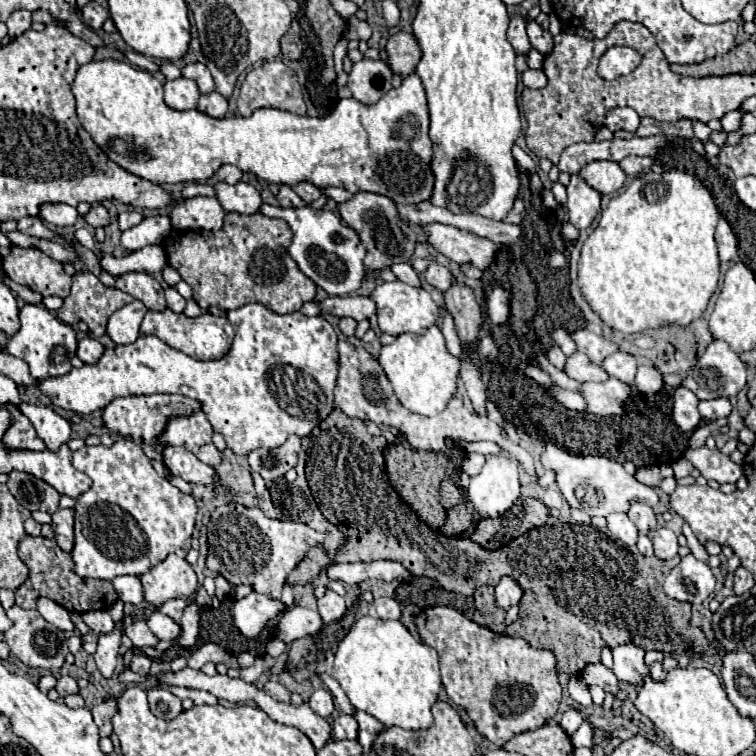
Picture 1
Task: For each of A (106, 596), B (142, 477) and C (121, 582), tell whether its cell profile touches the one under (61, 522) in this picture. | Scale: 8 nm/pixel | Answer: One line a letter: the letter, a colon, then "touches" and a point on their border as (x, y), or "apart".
A: touches (60, 547)
B: touches (73, 529)
C: apart

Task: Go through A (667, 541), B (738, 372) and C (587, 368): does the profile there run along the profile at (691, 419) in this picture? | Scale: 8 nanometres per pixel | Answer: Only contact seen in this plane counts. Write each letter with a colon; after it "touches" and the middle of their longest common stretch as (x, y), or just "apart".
A: apart
B: touches (692, 391)
C: apart

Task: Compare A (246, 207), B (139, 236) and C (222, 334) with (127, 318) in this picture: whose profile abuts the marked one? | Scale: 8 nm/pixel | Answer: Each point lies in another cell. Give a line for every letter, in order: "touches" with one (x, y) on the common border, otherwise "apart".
A: apart
B: apart
C: touches (141, 322)

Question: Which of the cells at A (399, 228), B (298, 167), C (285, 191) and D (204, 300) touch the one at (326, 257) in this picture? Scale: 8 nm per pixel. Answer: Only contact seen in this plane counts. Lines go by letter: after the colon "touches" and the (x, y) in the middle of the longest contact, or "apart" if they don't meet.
A: touches (359, 239)
B: apart
C: touches (294, 206)
D: touches (293, 258)

